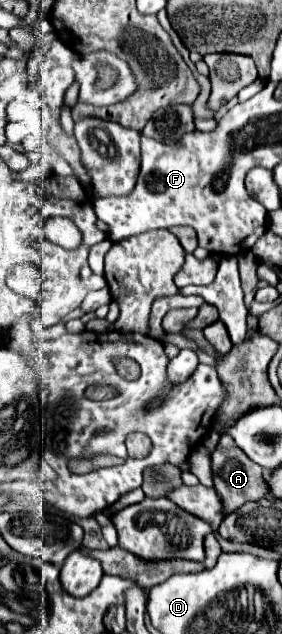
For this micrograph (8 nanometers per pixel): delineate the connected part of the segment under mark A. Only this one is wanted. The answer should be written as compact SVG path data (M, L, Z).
M220 436L216 450L212 452L212 478L214 478L214 490L222 500L224 514L230 514L238 510L248 500L260 500L266 496L266 482L264 482L264 470L252 462L242 450L238 450L236 442L230 436Z

